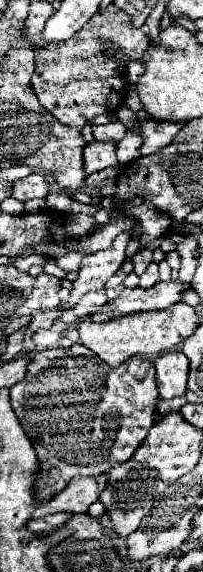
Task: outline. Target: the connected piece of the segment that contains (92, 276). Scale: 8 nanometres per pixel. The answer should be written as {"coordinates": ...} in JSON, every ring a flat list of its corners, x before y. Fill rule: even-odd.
{"coordinates":[[120,234,114,240,114,244,110,246,110,250,98,250,98,252,86,254,82,258,78,278,74,282,74,288,72,288,72,294,70,294,70,300,68,300,70,306,78,304,82,294,86,294,90,290,104,288,106,280,126,260,126,246,128,246,128,238,122,238,122,234]]}

